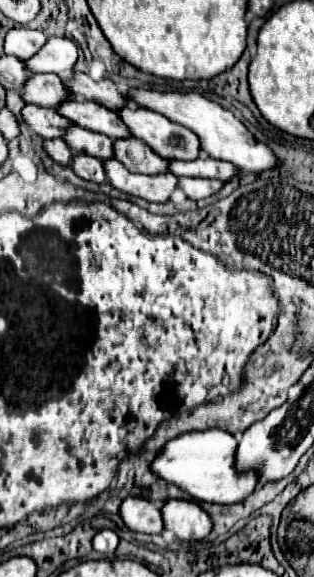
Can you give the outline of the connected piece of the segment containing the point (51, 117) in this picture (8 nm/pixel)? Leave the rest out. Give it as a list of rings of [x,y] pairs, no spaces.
[[[26,105],[22,109],[22,119],[28,125],[28,129],[32,129],[42,139],[62,137],[62,127],[70,125],[70,121],[62,119],[62,115],[58,115],[56,109],[34,107],[34,105]]]

